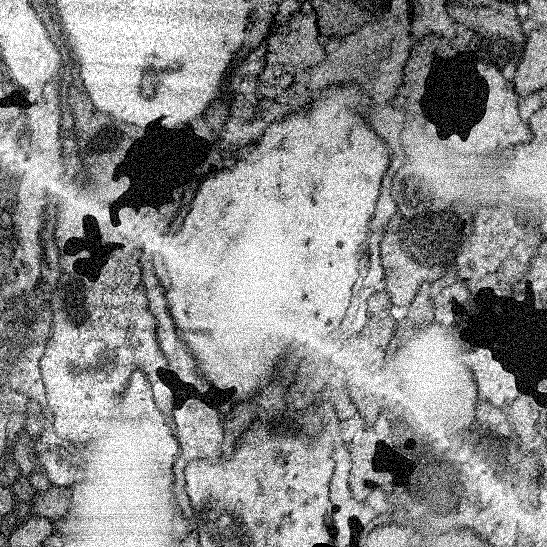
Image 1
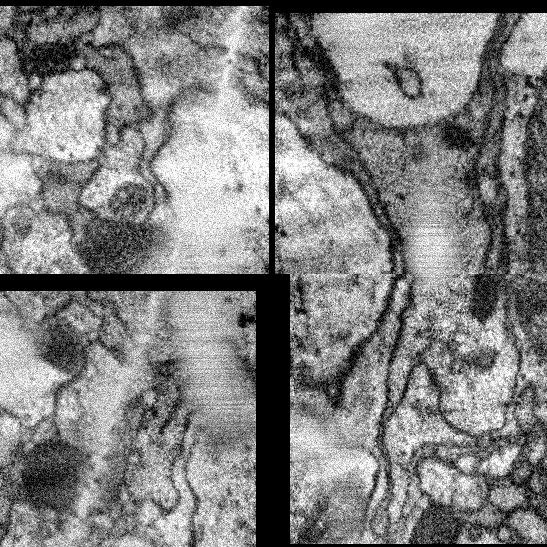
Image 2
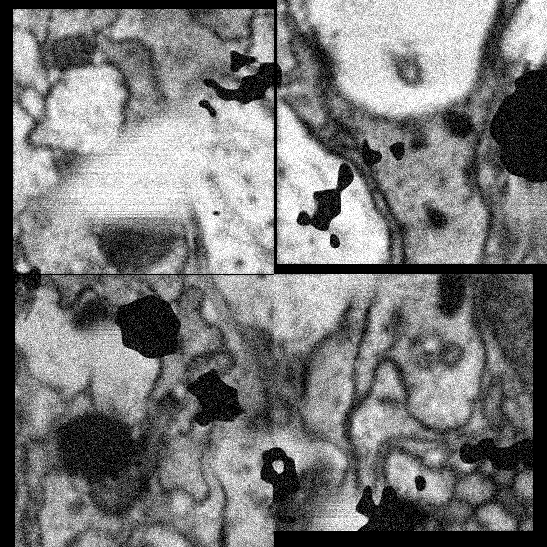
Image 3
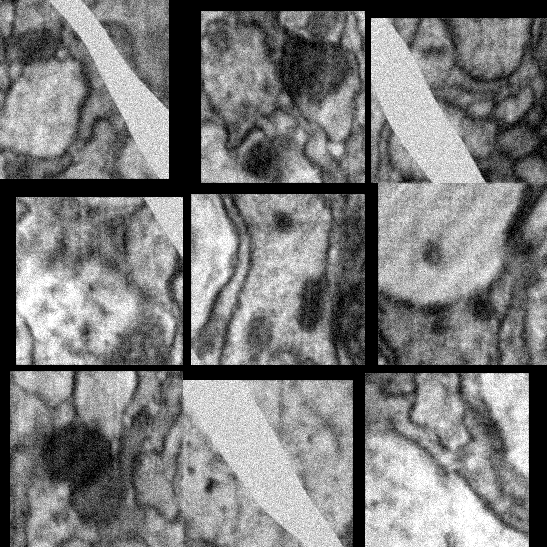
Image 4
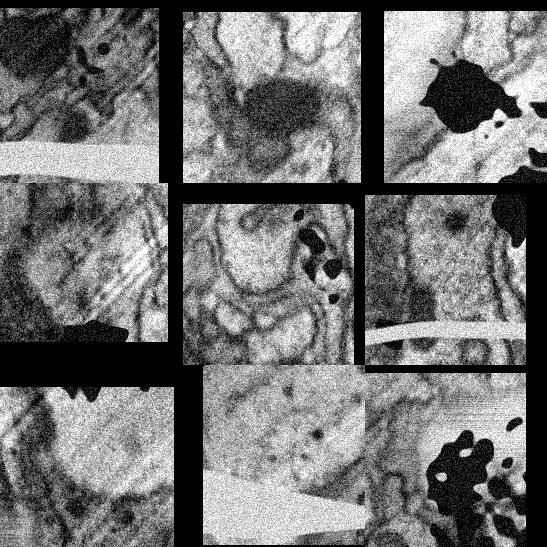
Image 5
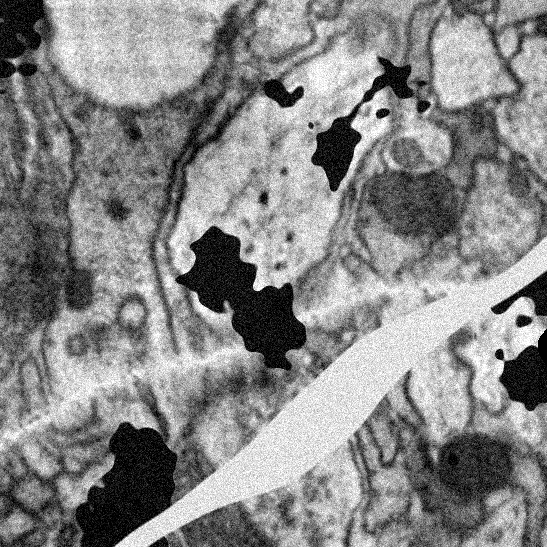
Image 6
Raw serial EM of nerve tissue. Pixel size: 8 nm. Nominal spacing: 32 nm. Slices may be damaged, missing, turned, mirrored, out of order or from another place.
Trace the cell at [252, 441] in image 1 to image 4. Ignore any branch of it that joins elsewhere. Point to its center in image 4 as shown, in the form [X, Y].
[102, 344]

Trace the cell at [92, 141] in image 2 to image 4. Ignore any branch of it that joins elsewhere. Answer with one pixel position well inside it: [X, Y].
[42, 111]

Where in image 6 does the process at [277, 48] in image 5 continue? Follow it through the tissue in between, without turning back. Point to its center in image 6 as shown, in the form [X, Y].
[437, 383]

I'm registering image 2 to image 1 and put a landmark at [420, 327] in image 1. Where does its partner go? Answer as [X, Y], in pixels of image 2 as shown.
[114, 349]

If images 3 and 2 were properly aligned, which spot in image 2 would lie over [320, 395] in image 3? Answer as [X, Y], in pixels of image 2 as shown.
[354, 398]

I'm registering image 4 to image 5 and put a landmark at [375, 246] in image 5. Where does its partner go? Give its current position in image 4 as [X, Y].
[358, 242]

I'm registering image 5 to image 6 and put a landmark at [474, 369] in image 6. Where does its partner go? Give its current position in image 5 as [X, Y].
[289, 22]

